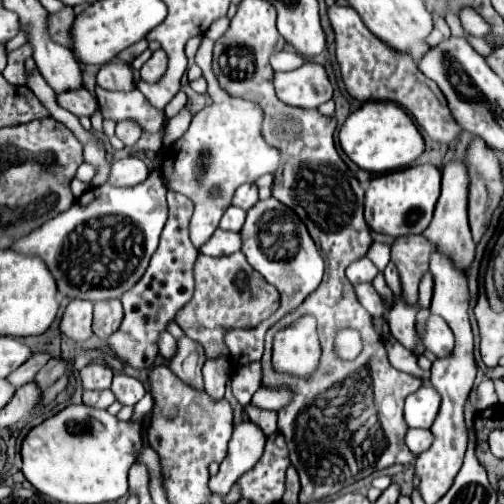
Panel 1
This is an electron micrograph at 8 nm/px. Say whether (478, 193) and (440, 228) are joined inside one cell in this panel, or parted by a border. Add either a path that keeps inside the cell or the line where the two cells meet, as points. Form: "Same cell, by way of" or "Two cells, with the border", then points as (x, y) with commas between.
Two cells, with the border (465, 159), (467, 162), (468, 174), (470, 179), (470, 185), (468, 188), (468, 218), (469, 225), (472, 231), (473, 241), (476, 244)

